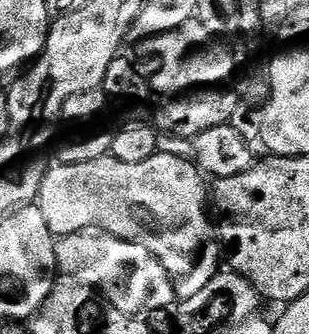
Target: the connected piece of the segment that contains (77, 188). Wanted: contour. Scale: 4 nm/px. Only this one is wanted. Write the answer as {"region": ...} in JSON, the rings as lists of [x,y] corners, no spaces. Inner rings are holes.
{"region":[[[158,151],[156,156],[147,158],[147,162],[128,164],[119,162],[110,154],[91,162],[58,163],[56,167],[46,171],[39,197],[43,218],[47,218],[47,226],[51,226],[51,234],[55,238],[96,230],[117,240],[143,246],[143,250],[150,252],[161,263],[163,270],[167,270],[169,279],[173,281],[173,295],[178,301],[195,298],[195,294],[199,294],[217,277],[223,264],[223,249],[218,229],[211,219],[211,192],[207,184],[205,188],[206,177],[193,160],[175,158]]]}

